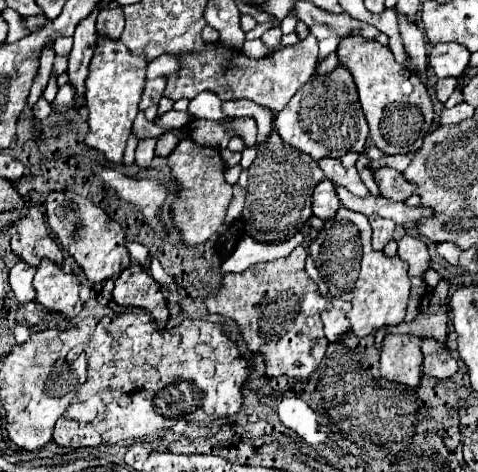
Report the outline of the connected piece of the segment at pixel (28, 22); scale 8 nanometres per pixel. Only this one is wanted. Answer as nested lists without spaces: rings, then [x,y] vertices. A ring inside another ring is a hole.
[[[31,16],[31,18],[21,18],[21,22],[25,24],[25,28],[27,28],[27,30],[37,32],[39,28],[47,26],[51,20],[47,20],[47,16]]]

